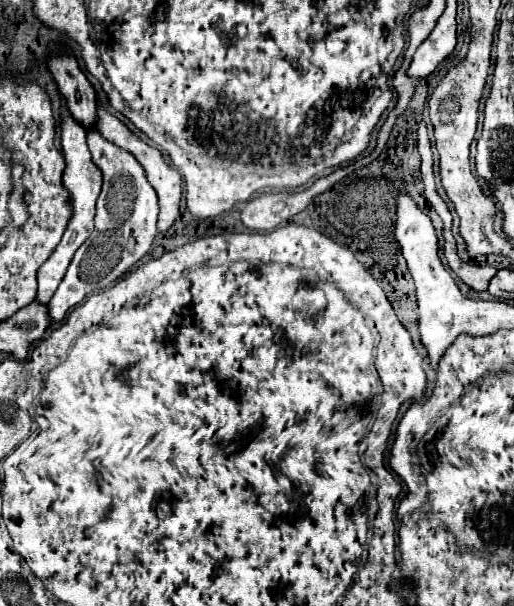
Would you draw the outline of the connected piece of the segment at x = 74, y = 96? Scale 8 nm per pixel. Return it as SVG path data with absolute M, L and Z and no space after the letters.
M67 54L49 58L49 70L57 82L59 94L67 102L71 116L87 130L97 126L97 98L95 90L79 70L77 60Z

